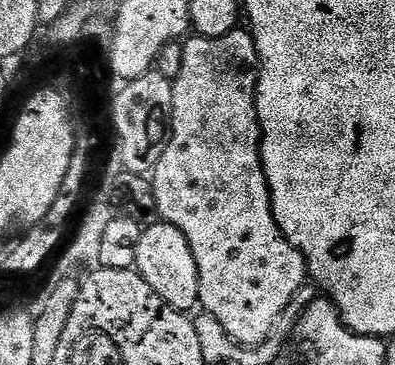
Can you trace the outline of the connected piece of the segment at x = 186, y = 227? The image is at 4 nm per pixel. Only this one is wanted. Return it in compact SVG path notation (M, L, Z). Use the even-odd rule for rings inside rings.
M243 27L234 29L229 35L221 35L217 39L195 35L183 45L183 66L181 67L181 73L173 80L171 132L167 139L165 151L153 171L153 176L150 178L152 189L156 195L156 207L160 218L183 232L185 239L189 239L193 259L197 259L199 305L206 312L211 313L213 319L217 319L221 323L221 327L225 327L225 331L238 345L244 347L250 347L250 345L262 346L266 342L281 315L281 311L285 311L285 307L289 307L289 299L293 299L293 295L305 284L309 277L307 264L301 255L301 251L297 251L297 247L293 247L289 243L289 239L285 239L285 235L277 227L275 216L271 210L271 192L267 186L263 162L259 155L261 134L259 132L259 116L255 106L255 84L259 81L260 64L255 39Z

